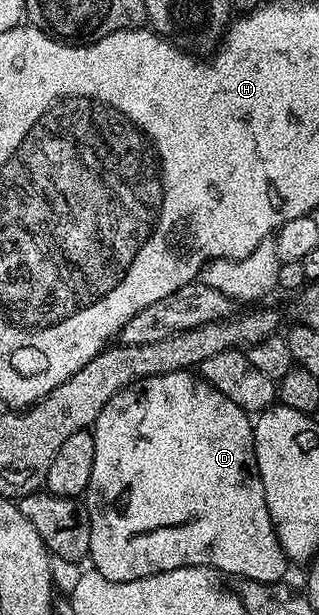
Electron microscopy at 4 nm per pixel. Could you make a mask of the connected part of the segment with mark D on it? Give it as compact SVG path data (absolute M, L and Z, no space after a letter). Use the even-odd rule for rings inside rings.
M175 370L166 374L152 374L149 378L143 378L136 382L132 382L126 390L120 390L103 408L103 412L99 412L99 416L93 421L91 433L95 440L95 464L91 464L91 480L89 487L86 488L83 495L83 505L85 511L89 513L89 523L91 524L91 544L89 545L89 553L87 555L92 569L98 570L107 580L115 580L116 582L130 582L131 580L139 580L147 576L155 576L162 574L168 570L175 568L187 568L188 566L204 566L218 575L234 574L237 580L250 580L252 582L267 582L277 584L282 581L281 578L285 574L285 565L287 559L283 548L277 539L275 528L271 524L271 512L267 512L267 496L263 496L263 480L259 476L259 468L257 467L257 457L255 456L255 448L253 447L253 428L254 423L251 421L250 415L243 408L239 408L239 404L235 404L231 400L227 400L227 396L223 396L223 392L219 392L211 383L205 381L204 378L189 370Z

